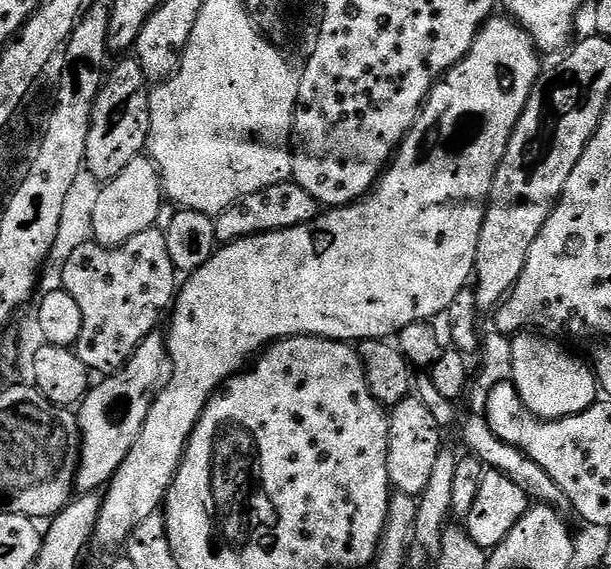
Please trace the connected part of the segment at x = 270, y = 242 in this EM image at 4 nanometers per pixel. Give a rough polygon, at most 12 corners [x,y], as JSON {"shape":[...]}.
{"shape":[[491,17],[366,198],[218,246],[95,543],[162,510],[214,391],[470,286],[543,70]]}

